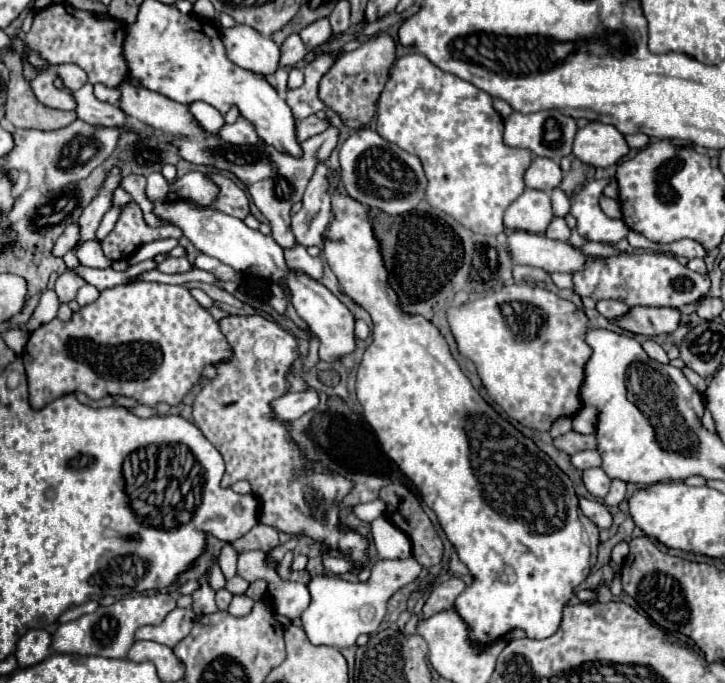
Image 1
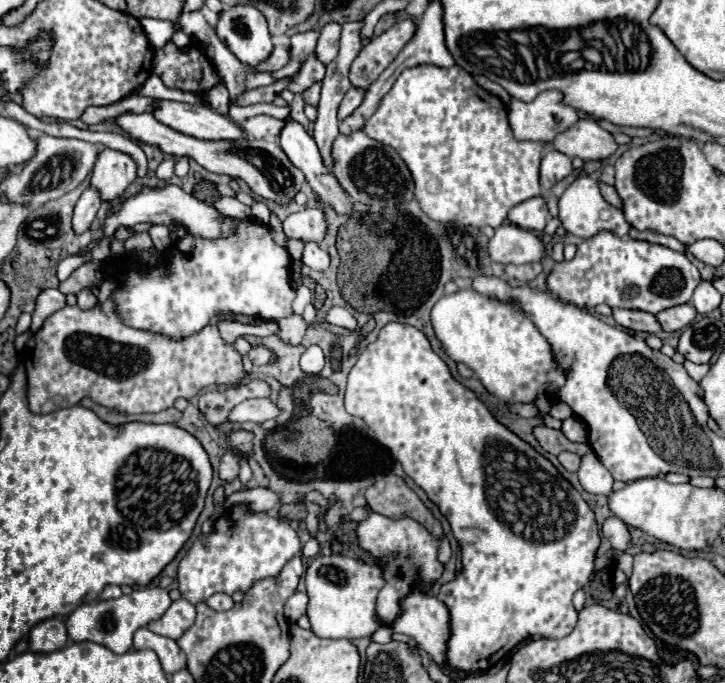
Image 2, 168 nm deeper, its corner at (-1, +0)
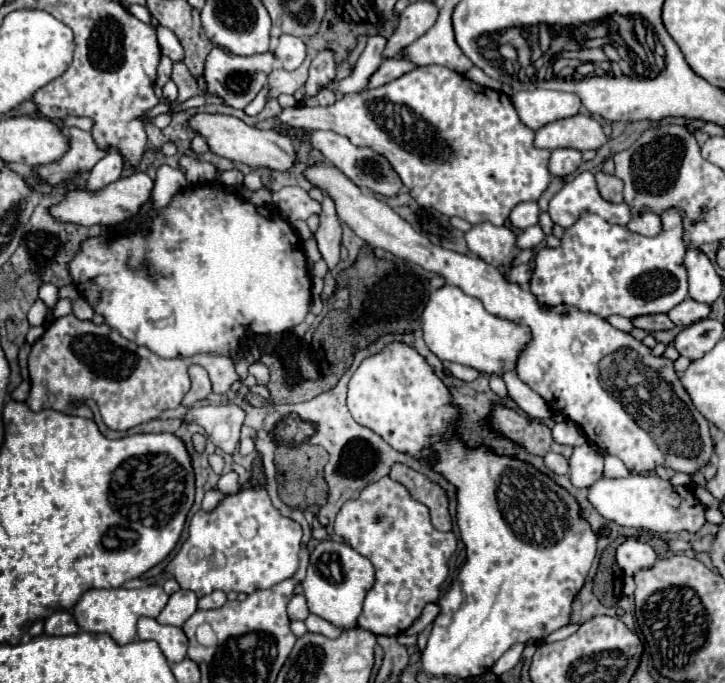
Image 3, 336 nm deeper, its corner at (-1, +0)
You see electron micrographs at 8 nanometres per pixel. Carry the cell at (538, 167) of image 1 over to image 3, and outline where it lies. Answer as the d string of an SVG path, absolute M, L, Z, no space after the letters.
M554 149L550 155L548 169L554 177L566 177L574 173L582 163L582 153L576 149Z

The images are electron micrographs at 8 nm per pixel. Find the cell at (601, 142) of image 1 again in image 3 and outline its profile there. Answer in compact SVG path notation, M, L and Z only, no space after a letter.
M574 115L548 123L536 131L536 147L540 149L576 149L576 151L598 151L606 143L602 125L590 115Z

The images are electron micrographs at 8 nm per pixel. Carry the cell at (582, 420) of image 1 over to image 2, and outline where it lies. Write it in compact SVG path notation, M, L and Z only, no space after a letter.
M568 417L562 421L562 429L560 429L570 441L574 443L586 443L588 437L586 437L586 427L584 423L578 419L578 417Z

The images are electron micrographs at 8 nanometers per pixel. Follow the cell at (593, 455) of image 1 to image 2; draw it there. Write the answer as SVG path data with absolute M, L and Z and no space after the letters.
M568 451L560 453L560 455L558 455L558 461L560 461L560 465L562 465L566 471L578 471L578 467L580 467L580 457L574 455L574 453L568 453Z

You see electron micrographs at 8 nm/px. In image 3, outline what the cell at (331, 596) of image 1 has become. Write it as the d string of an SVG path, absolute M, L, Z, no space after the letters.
M324 539L310 553L310 565L306 579L302 581L302 589L310 613L326 619L328 623L332 623L342 631L348 631L356 627L364 595L372 589L372 583L374 583L374 567L366 557L356 553L346 543Z

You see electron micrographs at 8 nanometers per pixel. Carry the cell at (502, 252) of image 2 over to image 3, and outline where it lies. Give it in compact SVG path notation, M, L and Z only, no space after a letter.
M478 223L466 233L466 243L472 253L480 255L482 261L494 267L508 267L520 255L514 231L504 225L496 227L492 223Z

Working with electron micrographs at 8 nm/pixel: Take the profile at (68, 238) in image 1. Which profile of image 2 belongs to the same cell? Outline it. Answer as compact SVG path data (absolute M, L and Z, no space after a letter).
M88 187L80 195L80 199L76 203L76 209L74 209L74 217L72 217L74 231L76 233L84 233L90 227L90 223L94 221L94 217L96 217L96 213L98 213L100 207L102 207L102 199L100 199L98 189Z

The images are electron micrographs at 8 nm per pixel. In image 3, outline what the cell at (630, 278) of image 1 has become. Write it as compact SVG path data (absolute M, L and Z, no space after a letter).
M670 209L662 215L662 225L664 225L664 231L656 237L644 237L644 235L638 235L638 233L632 233L628 231L626 227L620 227L620 225L612 225L612 223L606 223L600 215L590 215L590 213L584 213L572 227L568 227L564 231L564 237L562 237L562 245L558 249L540 249L536 253L536 269L532 273L532 279L530 279L530 291L538 297L538 301L542 305L558 305L558 301L566 303L566 305L574 305L578 307L580 311L590 311L590 313L596 313L600 317L608 317L608 315L622 315L622 317L638 317L638 315L650 315L650 313L668 313L672 307L676 307L678 303L682 303L686 297L688 297L688 273L686 273L686 267L684 267L684 243L682 243L682 213Z

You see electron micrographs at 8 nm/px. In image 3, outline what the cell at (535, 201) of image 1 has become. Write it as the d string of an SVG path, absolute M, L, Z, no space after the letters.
M526 201L526 203L518 203L512 213L510 213L510 223L512 227L518 229L528 229L532 225L538 225L538 217L540 217L540 209L536 201Z

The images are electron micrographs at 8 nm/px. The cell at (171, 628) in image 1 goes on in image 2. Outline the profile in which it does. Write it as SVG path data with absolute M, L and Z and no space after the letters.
M180 597L178 601L172 601L168 611L160 619L148 623L148 629L164 637L178 639L194 623L194 619L196 619L194 605L188 599Z

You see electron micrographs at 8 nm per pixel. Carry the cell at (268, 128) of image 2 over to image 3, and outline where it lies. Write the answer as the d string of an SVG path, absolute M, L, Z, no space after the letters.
M442 65L416 67L378 89L344 95L330 107L298 105L282 109L276 121L294 129L330 129L348 137L354 145L372 147L390 161L402 183L410 189L410 195L422 207L432 207L446 217L466 219L472 225L484 221L504 225L514 205L538 201L550 183L550 151L534 145L534 131L520 123L508 95L482 85L474 87L470 79Z

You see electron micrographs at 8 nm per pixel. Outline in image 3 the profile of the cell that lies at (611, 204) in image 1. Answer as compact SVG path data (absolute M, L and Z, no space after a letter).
M598 171L596 173L596 181L598 181L600 195L606 201L610 201L610 203L622 203L622 181L618 177Z

